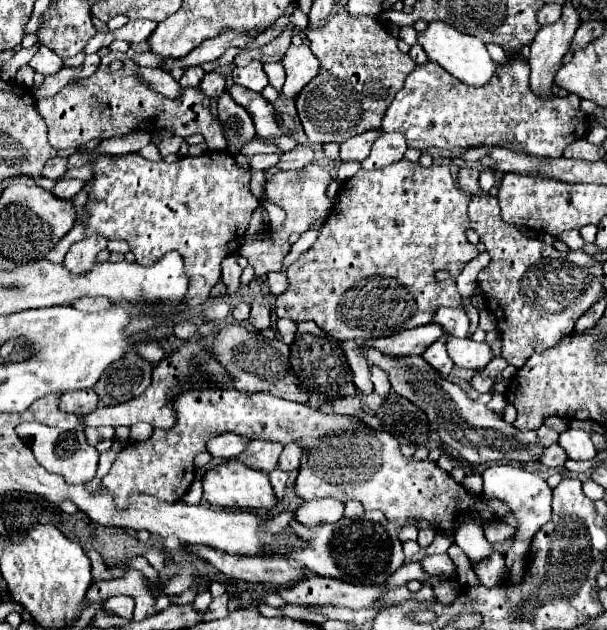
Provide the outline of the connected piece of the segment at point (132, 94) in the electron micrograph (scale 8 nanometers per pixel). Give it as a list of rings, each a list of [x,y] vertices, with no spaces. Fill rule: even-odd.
[[[109,51],[105,57],[101,57],[101,65],[91,77],[67,83],[53,97],[37,99],[35,107],[47,123],[49,143],[55,149],[65,151],[65,149],[77,149],[79,145],[91,139],[111,139],[117,137],[117,133],[131,133],[131,131],[157,133],[159,129],[169,127],[179,137],[201,133],[205,137],[209,151],[227,151],[227,141],[221,133],[221,125],[211,115],[209,97],[201,89],[189,87],[182,90],[182,97],[167,99],[161,93],[153,91],[137,75],[139,69],[141,67],[125,53]],[[113,59],[121,59],[125,67],[117,73],[105,73],[105,65],[109,65],[109,61]]]

